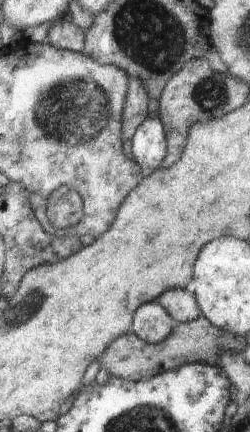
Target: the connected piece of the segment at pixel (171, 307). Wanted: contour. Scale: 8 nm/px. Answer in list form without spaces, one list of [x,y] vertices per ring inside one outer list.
[[[167,289],[157,301],[166,307],[166,311],[178,323],[197,320],[202,314],[198,301],[190,291],[185,289]]]

